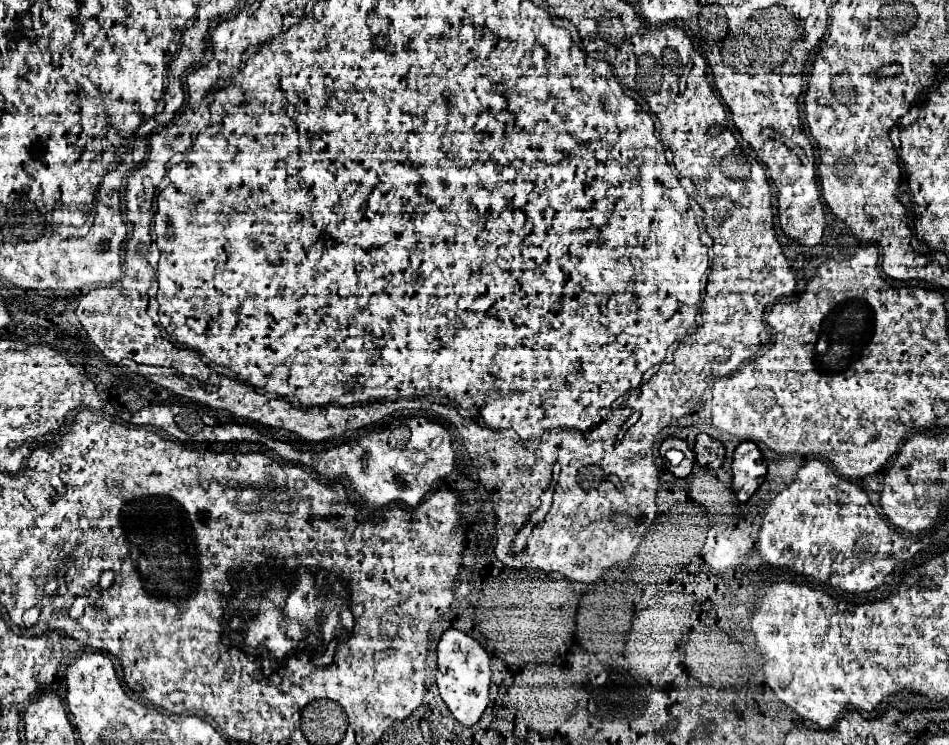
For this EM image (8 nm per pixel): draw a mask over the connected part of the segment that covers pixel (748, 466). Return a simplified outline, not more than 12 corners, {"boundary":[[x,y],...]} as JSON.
{"boundary":[[753,442],[733,454],[733,492],[747,502],[767,464]]}

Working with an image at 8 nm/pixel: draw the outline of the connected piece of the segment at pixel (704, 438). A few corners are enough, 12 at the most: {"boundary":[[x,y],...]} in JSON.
{"boundary":[[699,434],[695,458],[705,468],[719,468],[725,448],[719,440]]}

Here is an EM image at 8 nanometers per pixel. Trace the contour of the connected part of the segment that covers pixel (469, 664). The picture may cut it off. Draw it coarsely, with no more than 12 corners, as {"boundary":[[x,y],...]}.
{"boundary":[[461,630],[437,646],[437,688],[459,724],[489,704],[489,656]]}

